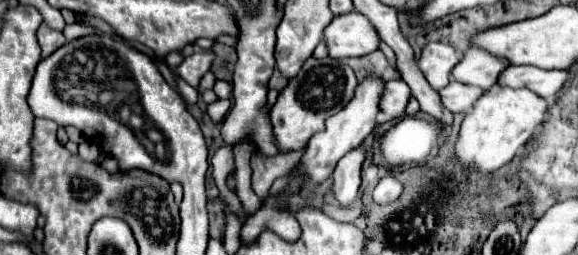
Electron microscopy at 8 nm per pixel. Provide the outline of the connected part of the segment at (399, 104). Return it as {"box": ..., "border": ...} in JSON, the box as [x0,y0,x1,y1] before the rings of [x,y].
{"box":[380,80,410,118],"border":[[[390,80],[384,84],[384,92],[380,98],[380,112],[390,118],[398,118],[404,114],[408,98],[410,98],[410,88],[406,86],[406,82]]]}

